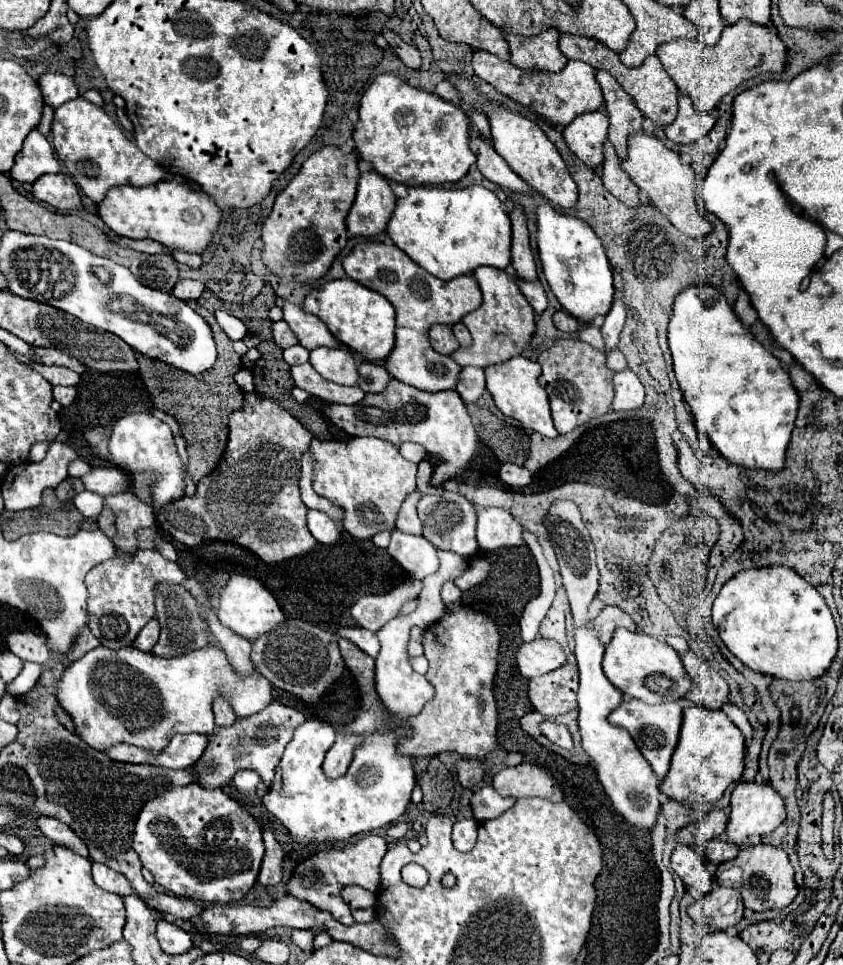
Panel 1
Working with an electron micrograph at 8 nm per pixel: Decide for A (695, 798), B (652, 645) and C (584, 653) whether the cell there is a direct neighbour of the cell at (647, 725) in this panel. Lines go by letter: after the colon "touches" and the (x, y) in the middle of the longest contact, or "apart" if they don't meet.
A: touches (676, 744)
B: touches (655, 703)
C: touches (632, 739)

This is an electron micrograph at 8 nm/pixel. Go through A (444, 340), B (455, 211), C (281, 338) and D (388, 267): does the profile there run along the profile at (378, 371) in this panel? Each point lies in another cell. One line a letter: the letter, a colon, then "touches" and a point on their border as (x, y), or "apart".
A: apart
B: apart
C: apart
D: touches (388, 371)

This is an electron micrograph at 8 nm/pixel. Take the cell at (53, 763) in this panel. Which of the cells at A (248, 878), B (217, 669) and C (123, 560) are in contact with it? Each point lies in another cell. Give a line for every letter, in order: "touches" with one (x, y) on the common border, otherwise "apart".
A: touches (140, 812)
B: touches (67, 667)
C: touches (94, 635)

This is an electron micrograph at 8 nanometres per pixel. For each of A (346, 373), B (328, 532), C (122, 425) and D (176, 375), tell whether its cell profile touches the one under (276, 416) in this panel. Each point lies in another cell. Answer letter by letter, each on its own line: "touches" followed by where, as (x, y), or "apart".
A: apart
B: touches (309, 529)
C: touches (172, 502)
D: touches (227, 440)

